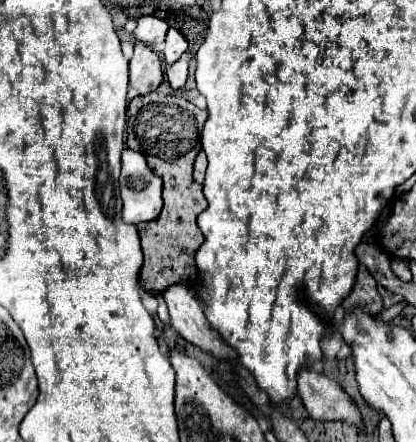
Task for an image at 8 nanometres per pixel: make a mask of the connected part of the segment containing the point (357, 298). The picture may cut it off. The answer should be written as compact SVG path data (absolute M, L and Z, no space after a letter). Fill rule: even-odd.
M362 264L358 267L356 284L350 292L350 296L342 302L344 312L352 308L366 308L372 316L382 312L382 298L377 290L377 283L366 267Z

